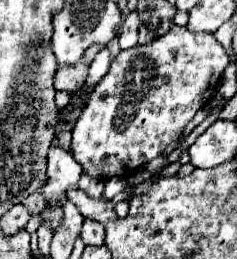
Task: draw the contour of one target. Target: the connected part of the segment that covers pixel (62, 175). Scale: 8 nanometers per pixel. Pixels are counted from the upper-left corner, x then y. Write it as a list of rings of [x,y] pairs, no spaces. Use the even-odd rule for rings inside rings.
[[[51,145],[49,149],[49,167],[47,167],[47,183],[43,185],[41,193],[45,195],[49,207],[63,205],[67,201],[65,189],[69,185],[75,185],[81,177],[83,169],[81,165],[71,157],[69,149],[63,149],[61,145]]]

